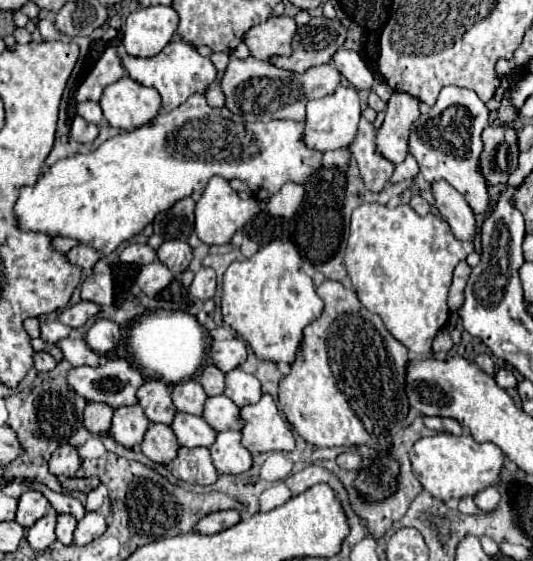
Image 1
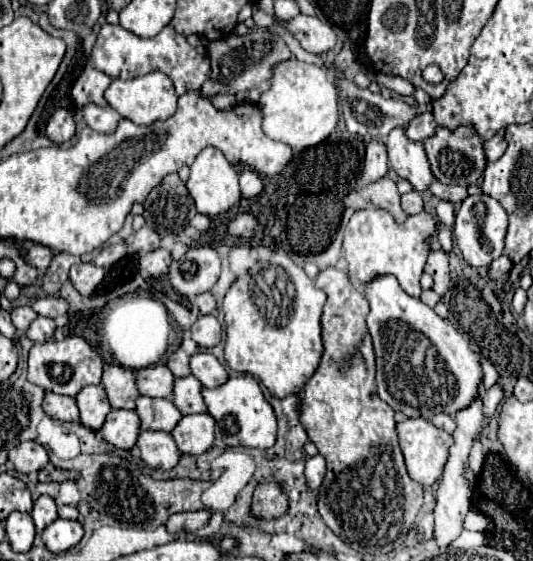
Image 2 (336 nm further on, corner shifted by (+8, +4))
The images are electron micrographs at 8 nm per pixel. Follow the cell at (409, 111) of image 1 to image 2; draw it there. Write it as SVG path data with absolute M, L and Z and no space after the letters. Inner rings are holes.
M370 141L366 147L366 159L364 159L364 169L362 169L362 179L366 183L374 183L388 173L388 155L386 147L378 141Z

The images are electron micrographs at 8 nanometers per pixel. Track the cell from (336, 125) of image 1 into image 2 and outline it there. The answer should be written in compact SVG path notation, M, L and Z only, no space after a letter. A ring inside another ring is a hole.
M288 59L276 63L272 71L272 83L260 95L260 111L264 115L262 129L274 139L290 145L294 151L304 151L322 143L338 123L338 95L332 85L332 75L318 65L300 63L298 59Z

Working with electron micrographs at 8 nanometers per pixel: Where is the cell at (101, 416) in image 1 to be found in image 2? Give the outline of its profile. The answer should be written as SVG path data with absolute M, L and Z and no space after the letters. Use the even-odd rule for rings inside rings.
M46 393L42 407L48 417L58 419L58 421L78 421L78 407L72 397L66 395L56 395L56 393Z

